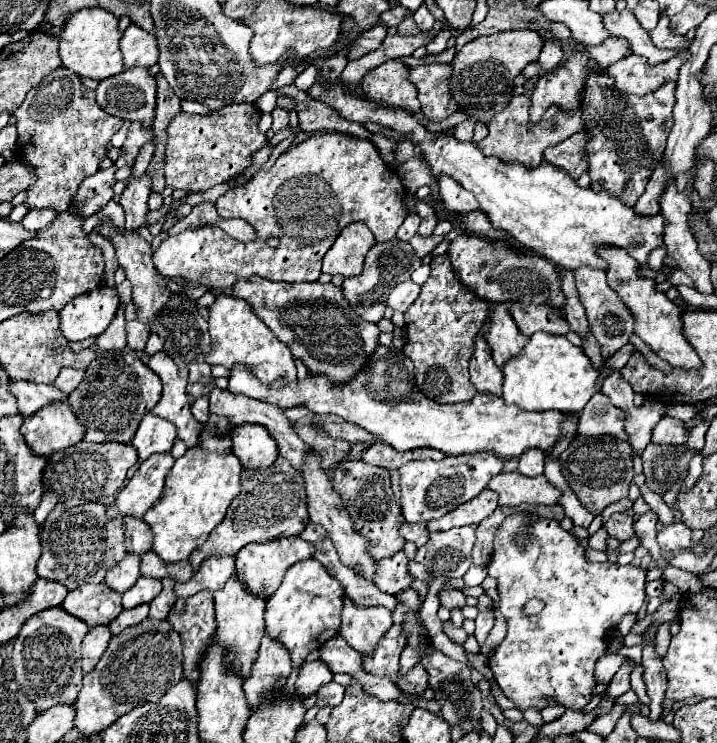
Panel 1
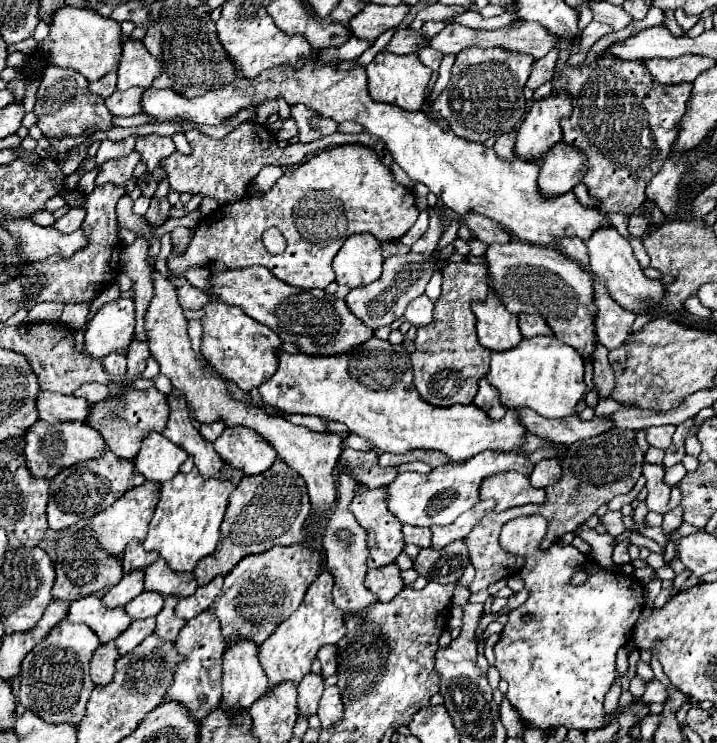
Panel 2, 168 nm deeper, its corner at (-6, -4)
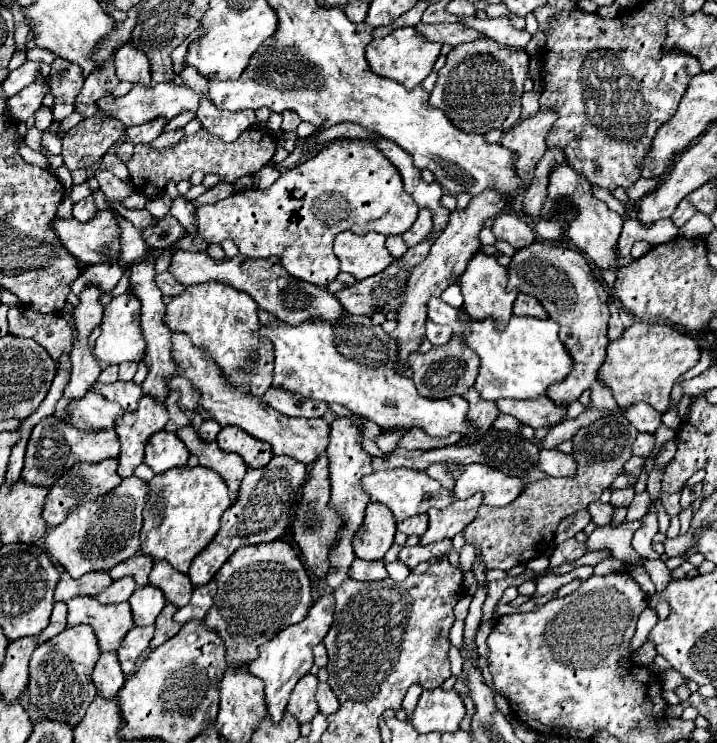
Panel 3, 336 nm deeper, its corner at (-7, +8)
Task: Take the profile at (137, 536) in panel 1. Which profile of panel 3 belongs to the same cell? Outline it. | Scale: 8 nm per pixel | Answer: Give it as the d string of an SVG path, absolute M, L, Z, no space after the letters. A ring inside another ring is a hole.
M136 554L136 556L132 556L132 560L126 560L124 564L118 564L116 568L112 568L110 578L120 580L124 576L132 576L138 586L144 586L144 584L148 584L148 574L150 574L152 566L154 566L154 560L150 556Z

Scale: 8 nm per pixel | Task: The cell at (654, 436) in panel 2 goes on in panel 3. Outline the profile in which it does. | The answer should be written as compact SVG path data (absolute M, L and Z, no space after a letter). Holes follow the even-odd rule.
M636 402L628 408L624 408L624 416L628 418L628 422L638 430L638 432L650 432L654 434L656 428L662 424L660 420L660 412L656 412L650 404L644 402Z

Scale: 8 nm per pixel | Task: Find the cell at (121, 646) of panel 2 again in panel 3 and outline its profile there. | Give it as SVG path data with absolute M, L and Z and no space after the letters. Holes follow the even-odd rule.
M148 626L148 628L132 628L128 632L128 636L124 638L124 644L116 654L118 654L118 660L122 664L122 672L126 678L130 678L132 674L138 672L136 660L140 658L140 654L144 650L148 650L152 636L154 636L154 626Z

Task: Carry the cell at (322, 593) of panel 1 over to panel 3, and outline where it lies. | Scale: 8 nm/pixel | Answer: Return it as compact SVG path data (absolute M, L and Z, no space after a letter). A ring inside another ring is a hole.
M322 596L310 608L306 620L302 620L300 624L296 624L292 628L286 628L284 632L280 632L280 636L274 636L270 642L262 644L260 656L248 666L250 674L260 678L266 686L266 706L268 706L268 714L274 724L278 724L282 720L286 704L288 704L288 696L294 690L296 682L310 672L310 668L314 664L312 646L316 646L324 640L330 624L332 624L332 596Z

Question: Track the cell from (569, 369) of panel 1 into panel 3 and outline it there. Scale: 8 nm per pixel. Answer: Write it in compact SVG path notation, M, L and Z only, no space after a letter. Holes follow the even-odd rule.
M432 298L428 302L428 318L436 324L448 324L466 344L476 352L480 358L480 372L474 382L474 388L480 392L480 398L484 400L500 400L500 398L536 398L542 396L548 388L548 384L560 382L568 376L572 370L572 358L568 356L568 350L558 338L558 322L546 318L534 318L534 316L516 316L508 320L506 328L500 330L494 326L492 318L486 320L472 320L470 324L462 326L462 316L458 308L448 306L442 298Z

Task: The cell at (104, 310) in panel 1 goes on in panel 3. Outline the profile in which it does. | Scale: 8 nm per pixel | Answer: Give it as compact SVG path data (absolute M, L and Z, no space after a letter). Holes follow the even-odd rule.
M122 294L106 304L102 334L94 344L94 356L106 364L122 364L122 362L140 362L146 354L146 340L140 328L140 300L134 294Z

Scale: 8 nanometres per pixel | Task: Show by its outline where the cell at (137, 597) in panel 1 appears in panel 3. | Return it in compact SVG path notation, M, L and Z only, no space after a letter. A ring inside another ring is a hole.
M152 584L144 588L136 588L130 600L134 626L150 626L156 622L156 616L166 606L164 594L158 588L152 588Z

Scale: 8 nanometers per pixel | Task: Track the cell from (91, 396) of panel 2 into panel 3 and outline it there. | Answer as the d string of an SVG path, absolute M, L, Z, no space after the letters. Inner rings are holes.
M116 382L116 384L104 384L104 388L96 388L96 392L100 392L106 400L110 402L118 402L122 408L128 408L128 412L136 412L140 398L144 396L142 388L134 382Z

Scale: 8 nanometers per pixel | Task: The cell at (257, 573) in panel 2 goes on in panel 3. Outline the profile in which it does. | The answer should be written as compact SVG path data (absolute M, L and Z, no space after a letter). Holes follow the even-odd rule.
M284 540L238 548L214 576L214 582L218 592L204 624L224 640L228 668L246 666L256 660L258 646L272 640L280 630L302 622L314 602L310 578L298 552Z

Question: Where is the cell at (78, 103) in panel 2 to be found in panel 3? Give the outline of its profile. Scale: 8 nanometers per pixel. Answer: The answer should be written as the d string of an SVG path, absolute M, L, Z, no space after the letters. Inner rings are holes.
M56 58L52 62L50 80L52 80L52 96L54 96L52 112L54 112L54 120L60 122L62 118L66 118L74 112L74 100L84 84L82 68L68 60Z

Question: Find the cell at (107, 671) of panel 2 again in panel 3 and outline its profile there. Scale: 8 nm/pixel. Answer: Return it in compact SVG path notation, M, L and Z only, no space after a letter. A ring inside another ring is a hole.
M116 652L100 654L96 668L92 672L92 682L96 686L96 694L106 700L112 700L112 698L116 698L118 690L124 686L124 680L126 678L122 674L120 662L116 660Z

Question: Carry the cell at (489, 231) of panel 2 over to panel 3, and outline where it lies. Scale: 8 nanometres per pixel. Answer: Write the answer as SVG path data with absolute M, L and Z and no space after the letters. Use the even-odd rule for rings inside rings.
M502 212L502 214L494 220L492 232L494 232L494 236L496 236L498 240L508 242L508 244L514 246L516 250L526 248L528 244L534 244L534 242L536 242L534 230L532 230L522 218L518 218L516 214L508 214L508 212Z

